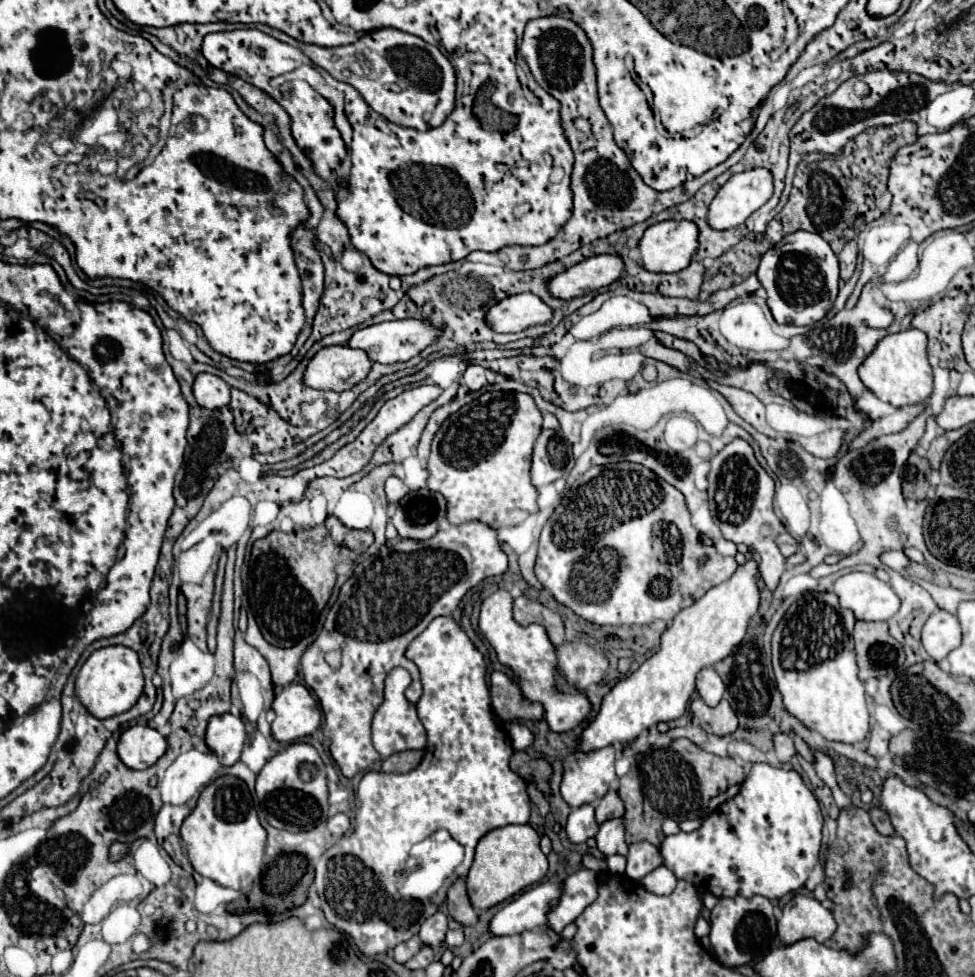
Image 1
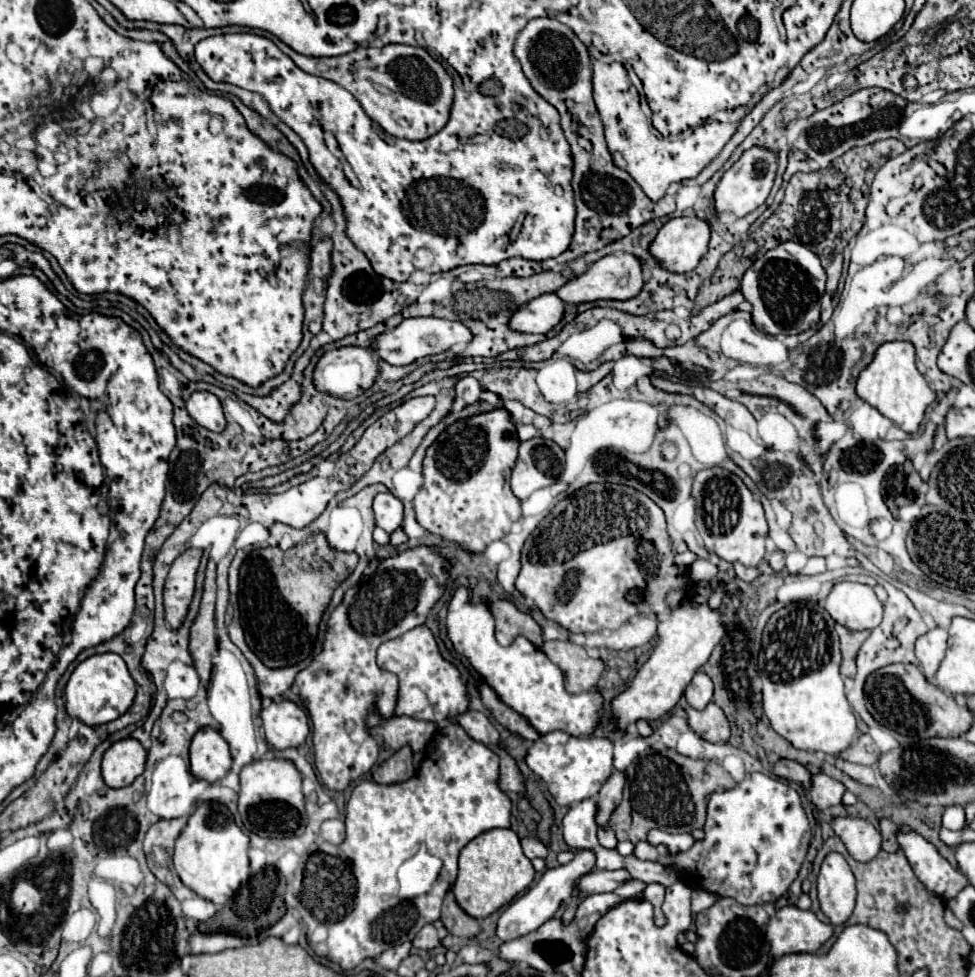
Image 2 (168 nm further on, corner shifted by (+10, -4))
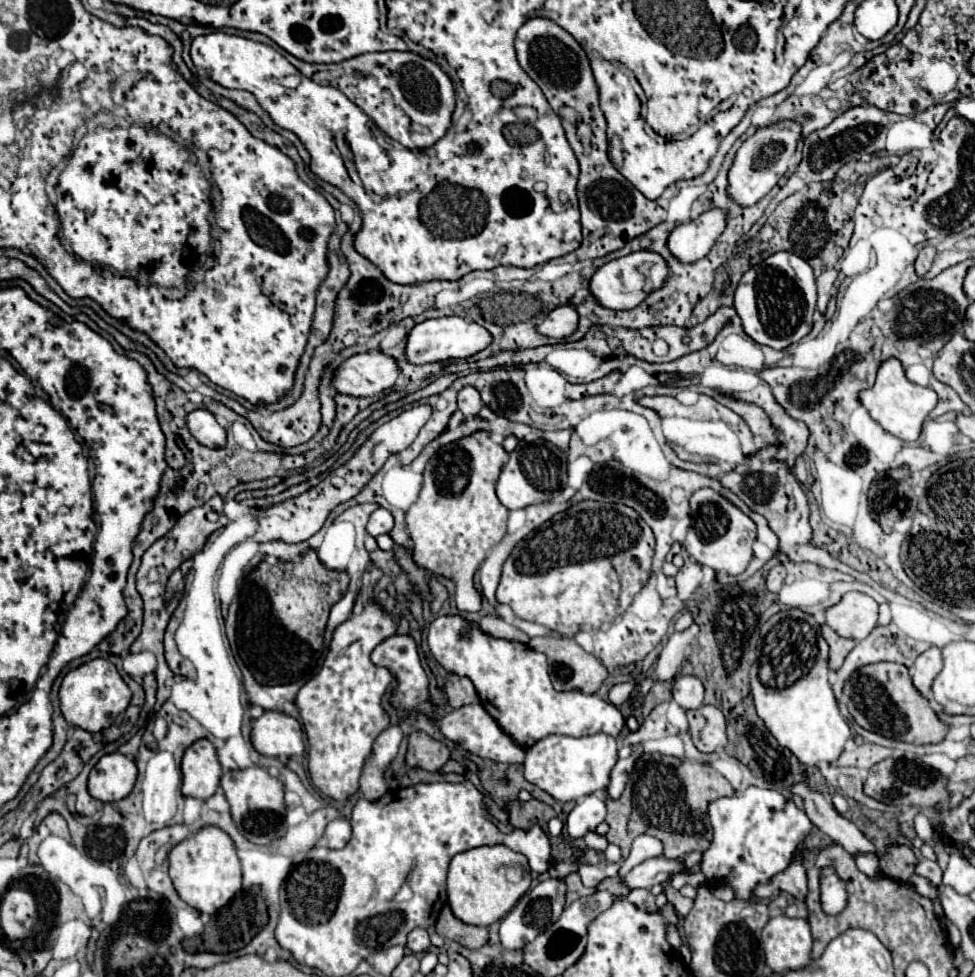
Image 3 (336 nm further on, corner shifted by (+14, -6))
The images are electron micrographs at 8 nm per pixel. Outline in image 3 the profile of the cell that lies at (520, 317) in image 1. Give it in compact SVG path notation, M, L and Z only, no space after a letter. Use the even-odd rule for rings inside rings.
M562 305L552 313L548 313L536 329L546 337L556 337L556 339L570 337L578 329L578 311L570 305Z

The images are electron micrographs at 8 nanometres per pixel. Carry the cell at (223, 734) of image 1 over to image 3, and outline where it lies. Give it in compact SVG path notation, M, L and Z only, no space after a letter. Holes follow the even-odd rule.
M208 739L192 743L182 757L182 795L206 801L220 787L222 767Z

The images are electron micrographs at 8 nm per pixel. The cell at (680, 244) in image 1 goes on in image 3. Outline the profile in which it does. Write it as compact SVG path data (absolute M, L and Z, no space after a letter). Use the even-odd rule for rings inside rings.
M714 207L702 213L698 221L678 225L668 239L668 247L680 261L694 263L704 255L708 255L716 239L722 235L724 227L726 227L726 211Z

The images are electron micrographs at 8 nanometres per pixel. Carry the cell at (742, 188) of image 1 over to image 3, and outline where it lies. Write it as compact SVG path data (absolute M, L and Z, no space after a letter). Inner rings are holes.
M784 119L784 121L772 123L768 127L762 127L752 137L748 137L742 143L742 147L738 149L734 165L728 173L728 183L730 183L728 193L730 193L730 197L736 199L744 207L750 207L750 205L758 203L780 181L780 177L786 173L788 161L796 151L800 135L802 135L802 125L792 121L792 119Z

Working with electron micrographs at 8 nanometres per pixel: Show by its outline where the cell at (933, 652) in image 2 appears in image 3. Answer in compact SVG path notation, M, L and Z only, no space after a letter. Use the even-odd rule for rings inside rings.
M930 647L926 653L922 653L916 663L914 663L914 673L912 675L912 683L914 687L924 695L924 697L930 697L932 693L932 681L934 677L938 675L938 671L942 669L942 655L940 655L940 649L938 647Z

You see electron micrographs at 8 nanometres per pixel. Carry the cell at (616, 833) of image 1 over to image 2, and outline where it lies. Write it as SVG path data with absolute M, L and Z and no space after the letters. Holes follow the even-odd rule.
M586 849L586 851L578 851L576 857L568 863L568 865L558 865L554 869L546 869L542 879L538 883L534 883L532 887L528 887L518 899L514 899L500 915L498 919L498 929L496 929L496 935L502 939L502 941L512 941L516 937L522 937L526 933L532 933L536 931L542 923L546 923L548 919L552 919L560 905L572 895L572 889L576 885L576 879L580 879L582 875L590 873L592 869L596 867L596 857L594 857L594 851L592 849Z

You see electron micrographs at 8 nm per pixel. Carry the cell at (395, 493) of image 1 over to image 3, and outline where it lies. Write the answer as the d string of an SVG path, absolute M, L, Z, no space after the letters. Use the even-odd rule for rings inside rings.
M376 509L372 515L370 515L370 521L368 521L368 525L366 525L366 531L368 531L368 535L372 535L372 537L378 537L378 535L382 535L382 533L388 533L390 529L392 529L392 525L394 525L394 519L392 519L392 515L390 515L390 511L386 511L386 509Z

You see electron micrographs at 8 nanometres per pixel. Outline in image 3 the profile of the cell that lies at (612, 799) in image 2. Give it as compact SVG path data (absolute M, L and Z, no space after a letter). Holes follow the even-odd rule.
M636 745L636 749L632 751L630 757L626 759L618 759L618 763L614 765L612 769L612 775L610 775L610 785L608 785L608 795L610 797L620 797L620 793L624 791L624 785L628 781L628 773L632 771L634 763L638 761L638 757L642 755L642 745Z

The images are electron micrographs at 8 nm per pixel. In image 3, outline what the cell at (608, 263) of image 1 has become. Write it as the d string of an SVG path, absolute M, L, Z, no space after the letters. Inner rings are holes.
M636 251L602 265L590 281L590 291L598 299L598 303L608 309L618 309L618 311L634 309L638 303L642 303L642 299L646 299L646 295L650 295L650 291L656 291L658 287L662 287L668 275L670 271L662 255L654 251Z

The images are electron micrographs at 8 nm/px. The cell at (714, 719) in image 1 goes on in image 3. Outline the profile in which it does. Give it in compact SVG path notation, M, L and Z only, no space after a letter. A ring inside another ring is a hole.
M702 705L694 711L686 711L690 723L690 737L698 751L714 753L726 745L724 715L714 705Z

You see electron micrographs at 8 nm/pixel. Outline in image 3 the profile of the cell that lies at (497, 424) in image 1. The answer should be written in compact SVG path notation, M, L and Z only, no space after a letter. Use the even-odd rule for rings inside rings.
M486 431L442 447L428 461L422 491L406 513L406 527L414 541L414 563L456 583L460 611L480 611L480 593L474 589L472 577L486 551L506 533L508 509L498 501L494 491L506 459L508 453L504 447L494 443Z

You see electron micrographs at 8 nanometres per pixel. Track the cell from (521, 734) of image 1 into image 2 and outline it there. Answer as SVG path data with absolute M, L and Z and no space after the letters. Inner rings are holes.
M562 731L540 735L528 749L528 767L546 781L548 791L558 805L572 805L598 795L606 779L612 775L612 743L602 737L572 737Z

